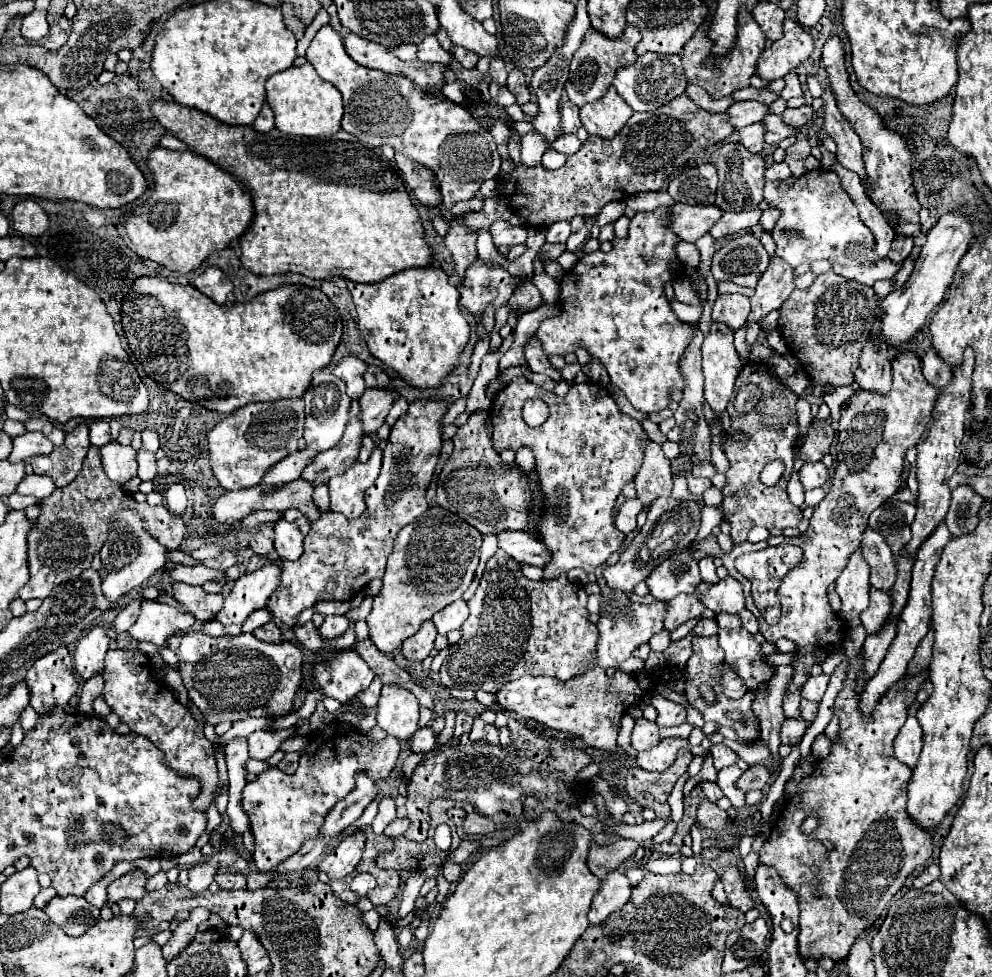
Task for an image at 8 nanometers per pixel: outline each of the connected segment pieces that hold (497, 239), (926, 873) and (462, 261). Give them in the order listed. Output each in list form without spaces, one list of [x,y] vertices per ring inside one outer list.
[[[496,221],[490,227],[492,237],[494,237],[494,245],[524,245],[526,241],[526,229],[524,227],[512,227],[508,221]]]
[[[932,863],[932,865],[928,865],[916,879],[914,879],[914,889],[922,889],[922,887],[926,887],[926,885],[930,885],[932,881],[936,881],[936,879],[940,879],[940,867],[936,865],[936,863]]]
[[[452,219],[448,233],[444,237],[444,243],[452,251],[452,257],[456,263],[456,275],[460,279],[464,279],[464,271],[476,259],[476,233],[468,233],[468,229],[464,229],[464,225],[460,225],[456,219]]]

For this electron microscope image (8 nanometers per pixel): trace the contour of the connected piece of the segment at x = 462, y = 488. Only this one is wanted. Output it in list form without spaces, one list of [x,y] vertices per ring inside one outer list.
[[[488,411],[470,415],[468,423],[452,437],[452,443],[454,451],[438,475],[436,505],[468,521],[482,535],[500,533],[504,529],[526,529],[528,503],[532,497],[528,491],[528,479],[516,467],[512,471],[500,467],[498,453],[492,447],[492,423]]]

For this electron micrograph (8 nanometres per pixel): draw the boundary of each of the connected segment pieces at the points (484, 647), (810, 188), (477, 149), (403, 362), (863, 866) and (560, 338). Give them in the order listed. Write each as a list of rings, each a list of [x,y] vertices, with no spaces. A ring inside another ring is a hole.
[[[496,551],[496,555],[486,563],[486,571],[476,595],[468,601],[470,617],[460,629],[462,637],[456,645],[450,645],[448,657],[442,663],[442,685],[448,689],[482,689],[488,693],[496,693],[496,689],[500,689],[502,685],[524,675],[546,675],[560,681],[582,675],[594,665],[598,637],[596,625],[588,623],[586,619],[586,599],[586,591],[568,581],[566,575],[560,575],[554,581],[530,581],[522,575],[516,559],[508,557],[502,551]]]
[[[808,171],[794,181],[790,191],[778,191],[774,181],[768,181],[764,185],[764,197],[768,199],[770,207],[780,209],[780,219],[772,231],[772,239],[778,247],[776,255],[788,265],[798,267],[800,263],[826,259],[836,275],[848,277],[850,281],[858,281],[862,285],[874,285],[878,279],[894,277],[900,269],[900,265],[892,263],[890,259],[880,259],[876,255],[872,233],[860,221],[856,205],[848,193],[844,193],[840,177],[834,171]],[[788,229],[800,231],[800,235],[786,235],[784,231]]]
[[[324,25],[316,33],[306,51],[306,59],[322,79],[330,81],[342,93],[342,129],[358,137],[360,143],[370,149],[390,145],[410,161],[432,169],[440,183],[438,189],[446,211],[458,201],[476,197],[476,191],[484,181],[498,177],[500,155],[496,143],[466,107],[454,105],[442,93],[424,93],[422,89],[416,89],[408,77],[358,65],[348,57],[342,37],[330,25]]]
[[[432,265],[428,269],[404,269],[376,285],[356,285],[348,281],[348,289],[358,311],[358,327],[368,345],[368,351],[386,367],[394,369],[410,387],[418,389],[440,387],[444,379],[458,367],[458,357],[468,343],[468,321],[460,317],[454,319],[454,313],[460,313],[460,293],[448,283],[448,275],[440,267],[434,267],[438,265]]]
[[[858,655],[858,657],[852,659],[850,671],[848,671],[848,679],[844,681],[844,687],[842,687],[842,691],[838,693],[836,703],[834,703],[834,713],[836,713],[838,719],[840,719],[840,741],[834,741],[832,753],[830,753],[826,759],[822,759],[822,761],[816,763],[814,773],[812,773],[810,777],[806,777],[804,781],[800,781],[798,793],[796,793],[792,799],[786,801],[780,819],[776,821],[776,825],[774,825],[774,829],[772,829],[772,833],[770,833],[770,837],[768,837],[768,841],[764,843],[764,847],[762,847],[762,851],[760,851],[760,863],[762,863],[762,865],[768,865],[768,867],[774,867],[774,869],[778,871],[778,875],[782,877],[782,881],[788,883],[788,887],[792,887],[792,889],[798,891],[798,895],[800,895],[798,953],[800,953],[802,959],[816,959],[816,961],[822,959],[822,957],[830,957],[832,961],[842,961],[842,959],[846,959],[848,953],[850,953],[852,941],[854,941],[862,931],[870,929],[870,927],[886,913],[888,903],[890,903],[892,897],[904,887],[904,883],[906,883],[906,879],[912,875],[912,871],[918,869],[918,867],[922,867],[922,865],[926,863],[926,859],[930,859],[930,855],[932,855],[932,835],[926,833],[924,829],[920,829],[920,827],[916,825],[916,821],[912,821],[912,819],[908,817],[908,813],[906,813],[906,785],[908,785],[908,779],[910,779],[912,769],[906,767],[904,763],[900,763],[900,761],[894,757],[894,749],[892,749],[892,741],[894,741],[894,737],[898,735],[900,727],[904,725],[904,721],[906,721],[906,717],[908,717],[908,707],[910,707],[912,701],[916,699],[916,691],[920,689],[922,681],[928,679],[928,671],[924,671],[924,673],[920,673],[920,675],[916,675],[916,677],[904,677],[904,679],[900,679],[900,681],[880,699],[880,703],[876,705],[876,711],[872,713],[872,717],[864,717],[862,711],[860,711],[860,707],[858,707],[858,695],[856,695],[856,691],[854,691],[856,673],[862,671],[862,663],[864,663],[864,661],[862,661],[862,655]],[[810,815],[818,817],[818,821],[820,821],[820,823],[818,823],[818,829],[816,829],[816,833],[814,833],[814,837],[804,835],[802,829],[800,829],[802,821],[804,821],[806,817],[810,817]]]
[[[660,205],[654,211],[638,211],[630,221],[630,231],[624,239],[614,239],[614,247],[610,253],[594,251],[582,257],[560,281],[560,315],[544,319],[534,333],[542,343],[544,353],[550,355],[568,355],[578,347],[584,347],[590,357],[598,359],[610,375],[612,385],[616,385],[626,399],[644,413],[654,413],[666,409],[670,395],[670,387],[684,387],[684,379],[678,371],[678,361],[688,347],[688,341],[694,337],[694,329],[690,323],[680,321],[670,303],[666,301],[664,283],[672,283],[678,279],[678,271],[684,271],[684,265],[678,261],[674,245],[680,241],[672,229],[664,229],[664,213],[668,213],[666,205]]]

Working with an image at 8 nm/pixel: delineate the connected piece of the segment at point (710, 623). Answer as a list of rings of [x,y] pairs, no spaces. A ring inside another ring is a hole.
[[[702,619],[694,629],[692,629],[692,635],[694,637],[706,637],[706,635],[716,635],[718,631],[718,625],[714,619]]]

